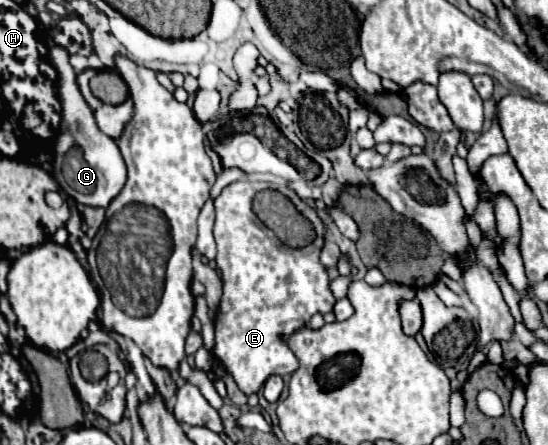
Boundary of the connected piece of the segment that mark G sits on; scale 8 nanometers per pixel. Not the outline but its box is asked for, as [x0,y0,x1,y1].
[49,43,127,207]

